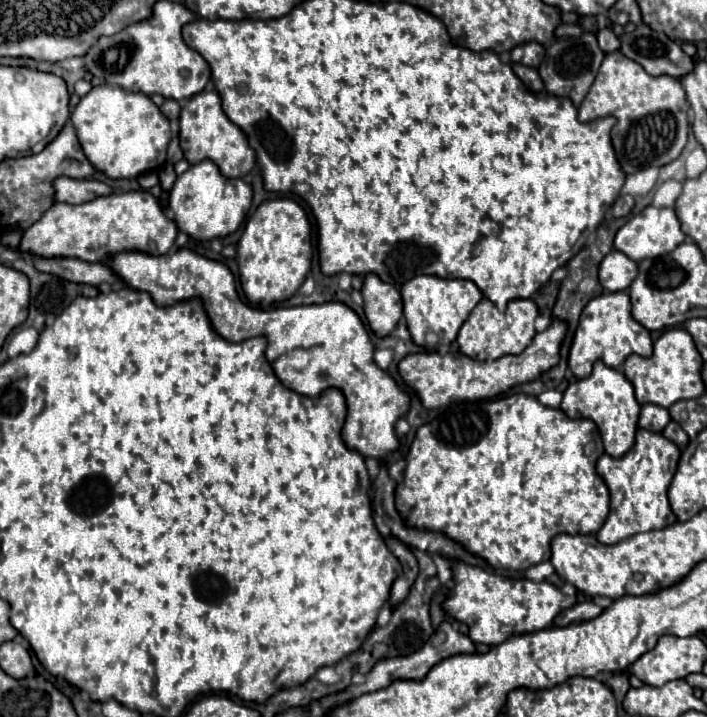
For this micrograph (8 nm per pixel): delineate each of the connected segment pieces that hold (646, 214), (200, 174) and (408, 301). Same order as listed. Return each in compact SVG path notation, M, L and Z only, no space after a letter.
M649 205L643 213L635 215L631 221L627 221L615 235L615 249L625 253L633 261L643 261L649 257L661 257L665 253L671 253L677 245L685 241L685 233L681 231L681 221L677 219L677 213L673 209L657 209Z
M205 159L191 165L183 175L177 177L169 193L169 207L175 213L175 223L183 233L199 241L209 241L239 229L251 207L251 197L251 185L247 185L243 179L229 179L221 175L219 167Z
M419 275L401 287L401 297L403 297L403 315L407 321L411 339L415 345L425 347L425 335L429 331L439 337L439 343L443 343L443 345L453 343L463 321L469 317L471 309L483 299L483 293L477 289L477 285L473 281Z

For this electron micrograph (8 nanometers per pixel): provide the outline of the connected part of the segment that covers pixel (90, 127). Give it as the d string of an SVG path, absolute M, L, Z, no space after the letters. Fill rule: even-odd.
M97 85L71 113L79 143L95 169L113 179L131 179L165 165L167 145L171 141L169 119L145 93L133 93L121 87Z

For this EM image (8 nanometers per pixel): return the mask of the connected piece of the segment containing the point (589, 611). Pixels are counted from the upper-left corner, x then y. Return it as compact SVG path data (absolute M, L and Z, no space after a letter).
M585 601L585 603L577 603L575 607L559 613L553 621L555 627L567 627L573 623L581 623L581 621L589 621L595 619L603 609L599 605L595 605L593 601Z

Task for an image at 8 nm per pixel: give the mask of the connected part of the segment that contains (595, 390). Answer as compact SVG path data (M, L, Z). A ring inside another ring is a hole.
M597 361L593 367L593 373L585 379L579 379L577 383L569 385L563 393L561 409L567 413L567 417L587 417L595 421L603 435L603 447L605 453L611 457L621 457L627 453L635 443L635 431L637 431L637 419L641 405L635 399L633 385L627 381L627 377L619 369L607 367L603 361Z

